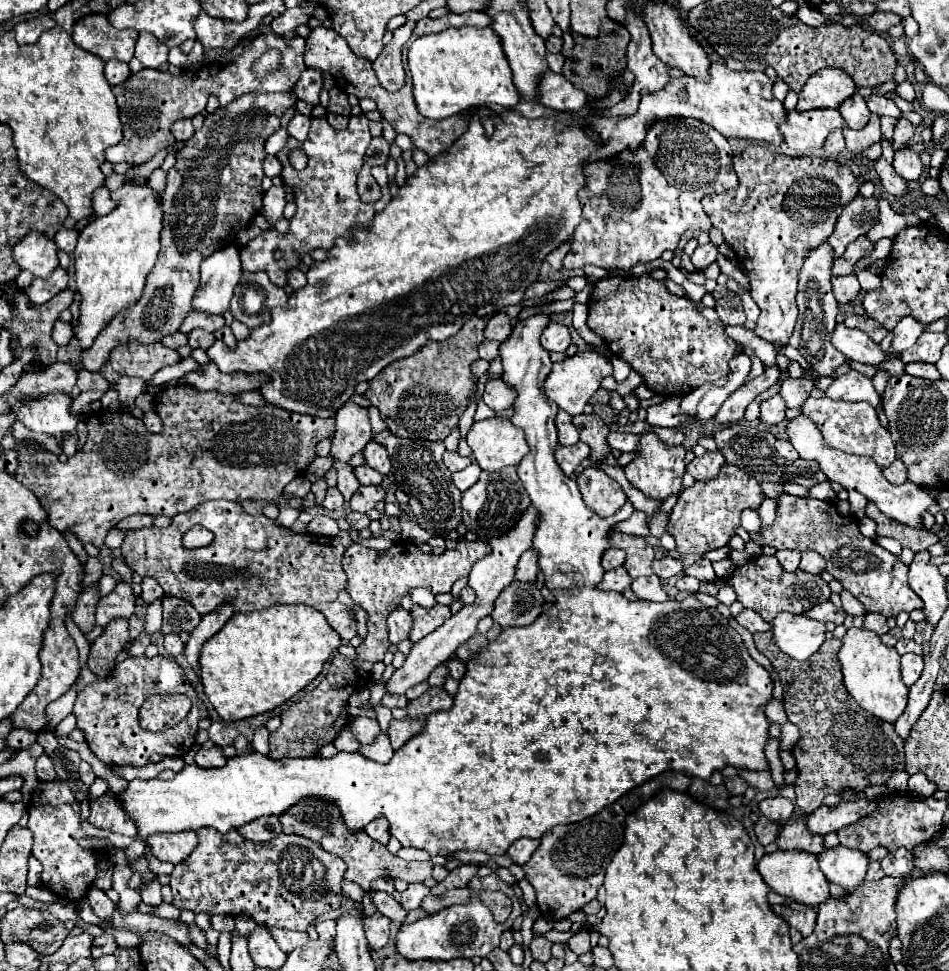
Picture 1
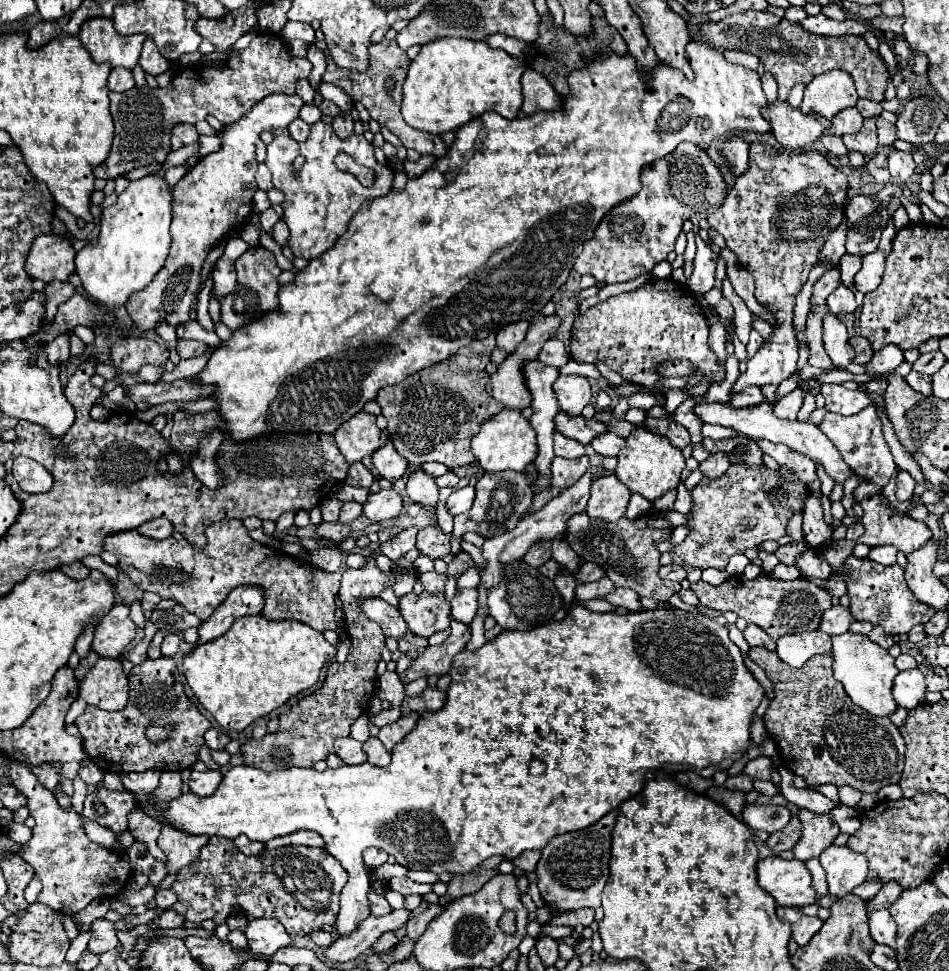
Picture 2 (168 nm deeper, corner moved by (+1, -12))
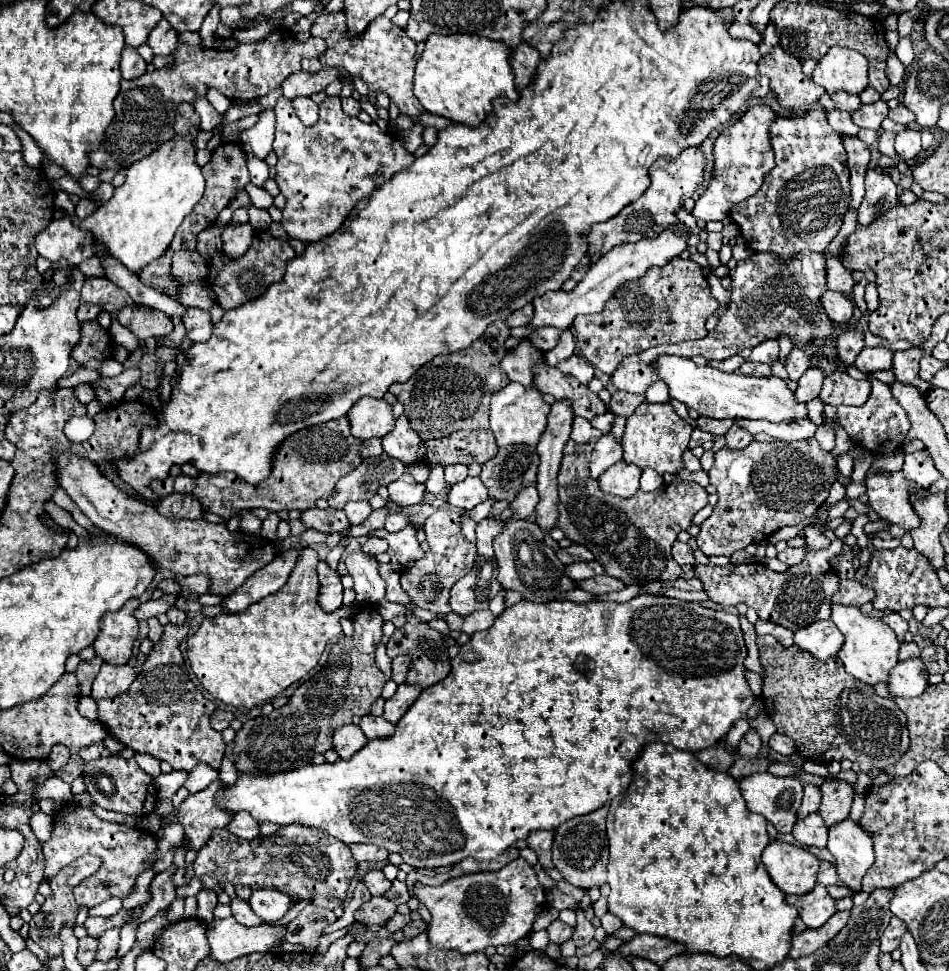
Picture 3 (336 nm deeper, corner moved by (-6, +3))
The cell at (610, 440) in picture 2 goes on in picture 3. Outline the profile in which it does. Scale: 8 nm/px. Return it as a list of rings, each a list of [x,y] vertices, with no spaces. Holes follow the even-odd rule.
[[[608,411],[608,413],[602,413],[602,415],[596,415],[590,423],[594,429],[598,429],[600,433],[608,433],[610,427],[612,427],[612,421],[614,421],[614,415]]]

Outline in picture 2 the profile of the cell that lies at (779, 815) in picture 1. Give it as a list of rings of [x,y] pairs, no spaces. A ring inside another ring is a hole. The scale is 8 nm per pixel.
[[[747,804],[743,808],[743,820],[753,830],[765,830],[765,832],[777,832],[785,828],[791,820],[791,812],[785,806],[759,806],[759,804]]]

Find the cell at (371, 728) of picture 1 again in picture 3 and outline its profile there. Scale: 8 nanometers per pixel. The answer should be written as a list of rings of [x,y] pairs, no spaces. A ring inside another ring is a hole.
[[[344,725],[338,727],[332,735],[332,749],[340,755],[340,759],[350,759],[356,751],[360,751],[366,743],[366,737],[360,727],[356,725]]]

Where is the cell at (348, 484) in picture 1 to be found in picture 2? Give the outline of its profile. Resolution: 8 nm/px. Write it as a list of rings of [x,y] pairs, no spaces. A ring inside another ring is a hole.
[[[343,502],[343,508],[341,508],[341,516],[339,516],[339,520],[341,522],[345,522],[345,524],[349,524],[349,522],[353,522],[355,518],[359,518],[361,516],[361,504],[359,502]]]

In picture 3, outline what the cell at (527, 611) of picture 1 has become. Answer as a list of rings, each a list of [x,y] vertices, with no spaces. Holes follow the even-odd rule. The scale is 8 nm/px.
[[[508,521],[502,533],[494,539],[494,553],[498,559],[498,581],[504,589],[518,591],[532,603],[548,603],[558,599],[560,593],[576,589],[572,579],[562,571],[564,565],[558,561],[552,547],[544,543],[544,533],[536,523]]]

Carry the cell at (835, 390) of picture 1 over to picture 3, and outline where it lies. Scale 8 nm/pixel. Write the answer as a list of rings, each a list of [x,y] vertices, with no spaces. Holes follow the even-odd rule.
[[[838,369],[824,379],[824,389],[820,393],[822,403],[826,405],[864,405],[870,395],[870,383],[852,379],[846,371]]]

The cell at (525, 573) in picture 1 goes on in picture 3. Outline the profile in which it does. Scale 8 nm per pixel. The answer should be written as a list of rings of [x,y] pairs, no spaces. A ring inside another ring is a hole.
[[[560,399],[552,405],[550,415],[548,415],[548,425],[546,431],[540,437],[538,443],[538,453],[540,453],[540,465],[538,465],[538,493],[540,493],[540,503],[536,505],[536,517],[538,517],[538,525],[542,531],[550,531],[552,527],[556,527],[556,505],[558,505],[558,489],[556,489],[556,473],[560,469],[560,457],[562,457],[562,449],[566,445],[566,441],[570,439],[570,431],[572,431],[572,419],[574,419],[574,411],[572,411],[572,401],[568,399]]]

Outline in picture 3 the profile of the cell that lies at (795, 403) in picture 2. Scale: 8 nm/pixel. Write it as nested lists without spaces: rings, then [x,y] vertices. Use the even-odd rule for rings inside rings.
[[[810,367],[810,371],[806,371],[804,377],[800,377],[800,381],[798,381],[798,389],[794,393],[796,401],[808,403],[808,401],[816,399],[820,395],[820,391],[822,391],[824,377],[826,377],[826,373],[822,369]]]

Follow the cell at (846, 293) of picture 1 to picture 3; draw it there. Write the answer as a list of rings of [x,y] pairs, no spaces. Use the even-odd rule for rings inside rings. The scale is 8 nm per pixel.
[[[824,251],[824,255],[826,255],[826,285],[828,285],[828,289],[840,291],[840,293],[852,291],[852,287],[854,287],[852,273],[840,265],[840,257],[832,255],[830,251]]]

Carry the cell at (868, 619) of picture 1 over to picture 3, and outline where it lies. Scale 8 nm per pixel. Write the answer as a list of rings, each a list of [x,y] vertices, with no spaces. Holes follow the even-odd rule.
[[[890,613],[890,615],[886,615],[886,617],[882,617],[892,629],[894,629],[894,633],[896,633],[896,637],[898,637],[898,641],[900,643],[904,643],[904,635],[906,635],[906,631],[908,631],[908,623],[898,615],[898,613]]]

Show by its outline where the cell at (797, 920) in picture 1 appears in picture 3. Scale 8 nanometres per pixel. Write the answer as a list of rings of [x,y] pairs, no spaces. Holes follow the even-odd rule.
[[[818,883],[810,893],[806,895],[786,895],[786,901],[798,909],[800,919],[806,923],[806,927],[816,929],[824,925],[838,909],[836,901],[828,895],[826,887]]]

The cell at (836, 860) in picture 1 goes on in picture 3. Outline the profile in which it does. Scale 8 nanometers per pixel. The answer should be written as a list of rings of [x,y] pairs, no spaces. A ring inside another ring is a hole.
[[[850,817],[832,825],[828,833],[828,851],[836,857],[840,881],[854,891],[860,891],[860,881],[874,861],[872,839]]]

